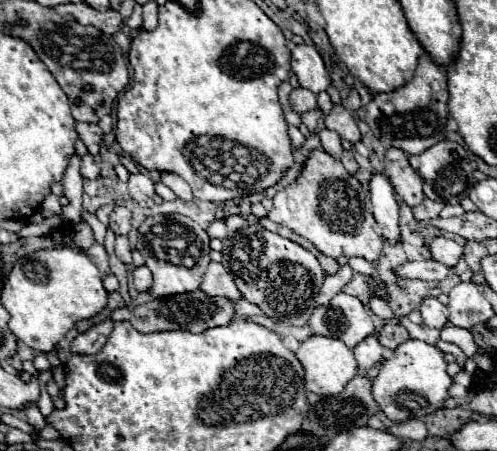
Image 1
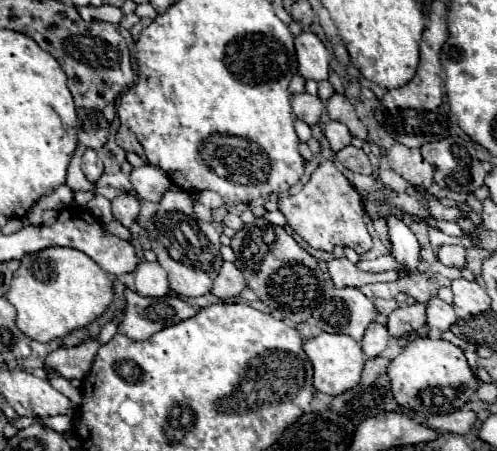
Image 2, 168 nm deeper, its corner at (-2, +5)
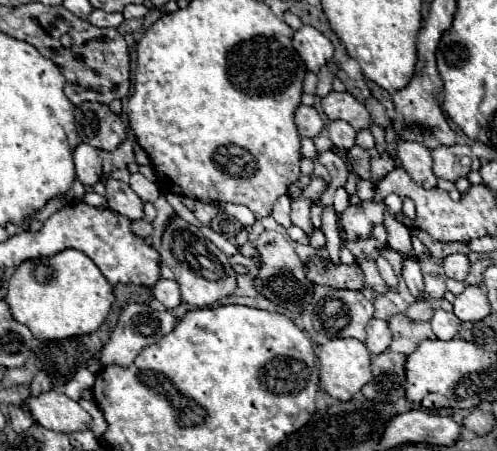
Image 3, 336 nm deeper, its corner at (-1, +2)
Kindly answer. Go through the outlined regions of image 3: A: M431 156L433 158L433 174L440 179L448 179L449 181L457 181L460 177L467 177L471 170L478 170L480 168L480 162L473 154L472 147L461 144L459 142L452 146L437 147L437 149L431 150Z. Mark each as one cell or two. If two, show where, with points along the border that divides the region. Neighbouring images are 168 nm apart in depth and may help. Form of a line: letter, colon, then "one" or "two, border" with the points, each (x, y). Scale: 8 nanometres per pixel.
A: one

